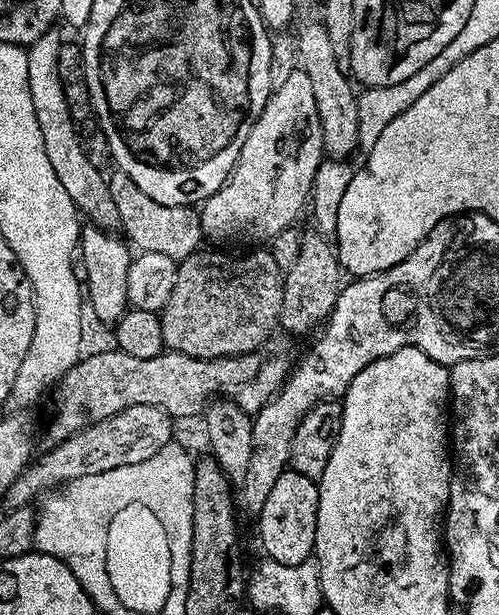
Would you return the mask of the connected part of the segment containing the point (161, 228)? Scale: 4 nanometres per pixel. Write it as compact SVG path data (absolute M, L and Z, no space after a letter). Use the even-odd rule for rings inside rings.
M121 171L107 177L107 186L109 195L113 195L113 203L117 203L122 232L136 250L145 253L157 251L161 255L182 259L200 248L199 241L204 240L203 228L194 208L166 205L149 199L149 195L145 195L145 191L141 191L141 187L137 187L137 183L133 183L133 179Z

